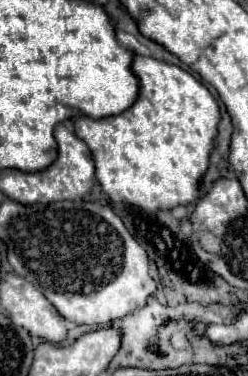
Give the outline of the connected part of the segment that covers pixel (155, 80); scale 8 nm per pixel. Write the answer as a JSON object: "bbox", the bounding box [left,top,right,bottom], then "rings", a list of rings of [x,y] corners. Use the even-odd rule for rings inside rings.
{"bbox":[76,56,222,212],"rings":[[[136,56],[132,70],[140,78],[140,98],[136,104],[126,112],[104,120],[76,118],[76,136],[82,138],[92,150],[96,162],[96,178],[112,202],[126,202],[144,212],[160,212],[192,204],[198,200],[198,186],[210,164],[214,138],[222,118],[220,106],[208,88],[180,66],[170,66],[156,58]]]}

